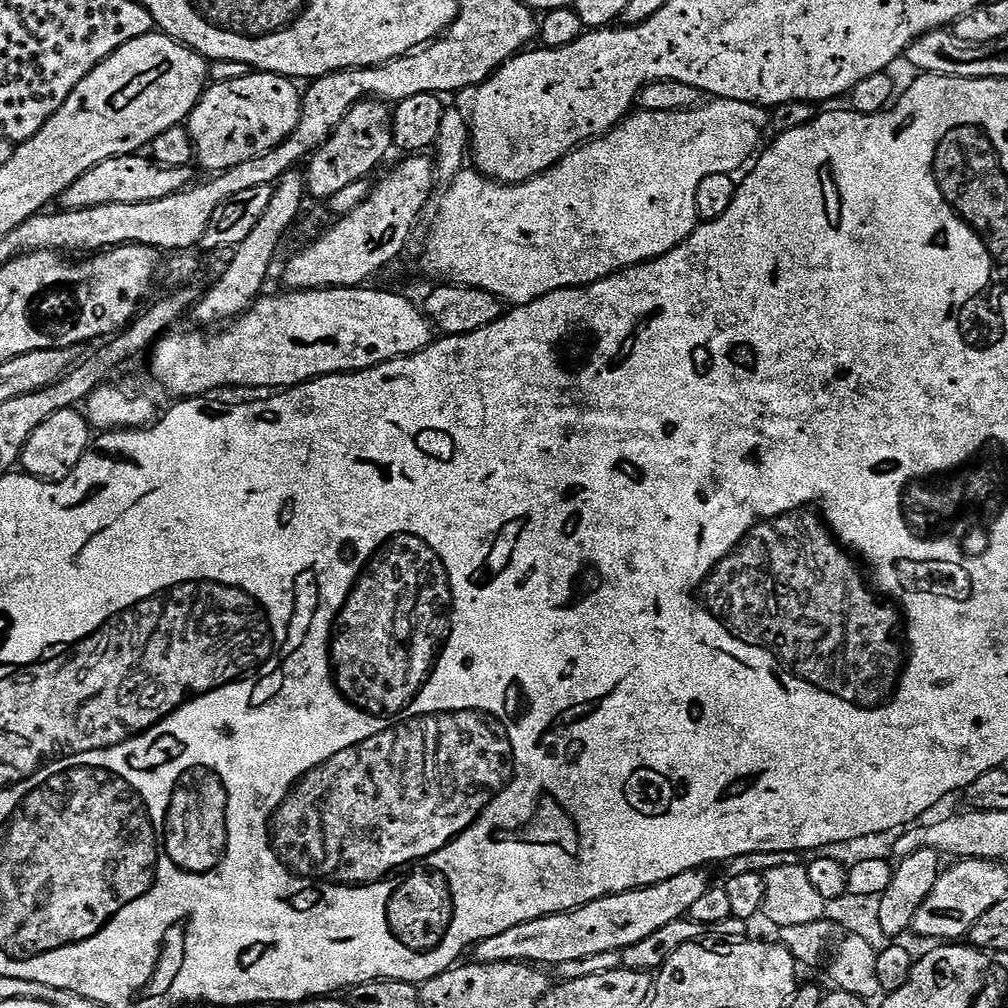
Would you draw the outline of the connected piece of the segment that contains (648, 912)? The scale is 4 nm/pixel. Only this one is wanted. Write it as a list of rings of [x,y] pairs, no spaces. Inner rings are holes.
[[[695,868],[682,874],[674,874],[674,878],[666,878],[666,882],[651,884],[645,888],[635,888],[627,892],[619,892],[613,896],[603,896],[571,912],[559,912],[553,916],[543,916],[534,922],[522,922],[522,926],[510,926],[503,934],[494,934],[494,938],[486,938],[481,944],[475,945],[475,963],[478,964],[531,964],[533,966],[557,966],[564,962],[577,962],[578,959],[590,958],[592,955],[607,952],[621,953],[624,949],[634,946],[647,938],[662,926],[675,920],[685,919],[691,913],[694,902],[710,891],[707,871]]]

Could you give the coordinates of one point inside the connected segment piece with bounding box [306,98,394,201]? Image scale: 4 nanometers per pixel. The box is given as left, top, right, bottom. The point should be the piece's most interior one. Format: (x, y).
(357, 146)

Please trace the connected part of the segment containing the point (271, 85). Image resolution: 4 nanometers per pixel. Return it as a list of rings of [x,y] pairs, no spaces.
[[[255,70],[246,78],[227,80],[221,84],[205,87],[204,95],[200,97],[186,121],[192,139],[195,163],[197,165],[200,163],[208,174],[219,174],[227,168],[238,166],[238,162],[250,162],[250,158],[258,158],[282,143],[296,129],[300,121],[302,92],[295,87],[299,88],[289,77]]]

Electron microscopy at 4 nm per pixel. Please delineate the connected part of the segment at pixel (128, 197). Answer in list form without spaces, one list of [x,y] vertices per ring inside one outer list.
[[[144,154],[130,156],[115,156],[106,162],[98,162],[78,182],[62,193],[58,204],[61,209],[82,210],[94,206],[106,206],[107,204],[141,204],[142,202],[154,202],[158,198],[166,198],[170,194],[180,192],[183,188],[193,183],[193,169],[187,168],[161,168],[155,160]]]

